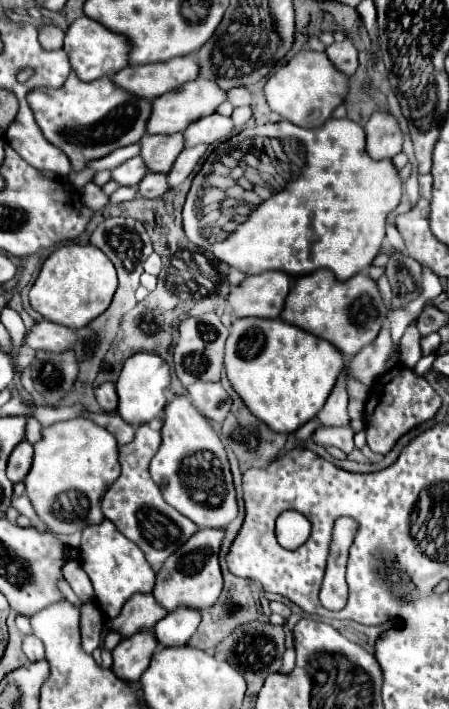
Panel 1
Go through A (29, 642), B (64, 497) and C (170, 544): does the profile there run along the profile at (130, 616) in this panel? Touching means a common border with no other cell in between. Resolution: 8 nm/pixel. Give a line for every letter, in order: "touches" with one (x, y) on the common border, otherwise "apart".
A: apart
B: apart
C: apart

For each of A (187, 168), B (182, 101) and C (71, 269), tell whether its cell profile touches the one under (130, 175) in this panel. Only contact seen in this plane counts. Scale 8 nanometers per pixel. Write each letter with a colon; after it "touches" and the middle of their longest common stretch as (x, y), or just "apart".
A: apart
B: apart
C: apart

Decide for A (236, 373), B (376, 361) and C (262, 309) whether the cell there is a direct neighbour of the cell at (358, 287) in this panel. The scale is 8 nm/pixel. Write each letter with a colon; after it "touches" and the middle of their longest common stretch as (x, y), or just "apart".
A: touches (314, 335)
B: touches (367, 344)
C: touches (285, 298)

